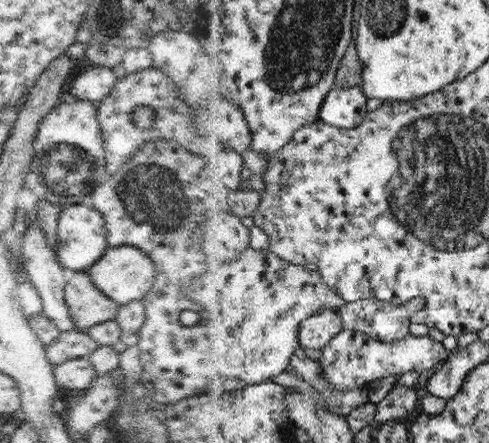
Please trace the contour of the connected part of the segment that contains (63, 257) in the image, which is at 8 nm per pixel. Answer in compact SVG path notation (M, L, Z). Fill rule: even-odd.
M77 203L62 207L58 216L57 235L58 252L56 259L69 273L75 271L88 271L89 268L103 255L108 248L108 238L102 213L93 206Z

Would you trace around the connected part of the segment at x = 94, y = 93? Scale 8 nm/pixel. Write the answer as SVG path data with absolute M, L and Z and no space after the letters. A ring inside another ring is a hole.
M88 65L71 83L71 94L76 99L98 105L117 81L114 69Z

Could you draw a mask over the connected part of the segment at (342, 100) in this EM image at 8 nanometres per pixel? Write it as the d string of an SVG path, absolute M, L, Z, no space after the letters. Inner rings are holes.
M362 86L337 87L327 96L320 120L340 128L355 129L365 122L368 114L368 96Z

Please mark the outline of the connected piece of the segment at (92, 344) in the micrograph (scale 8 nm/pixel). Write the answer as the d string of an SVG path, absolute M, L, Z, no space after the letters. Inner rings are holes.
M72 329L61 331L46 347L46 354L53 365L59 365L73 358L90 356L98 345L88 332Z

